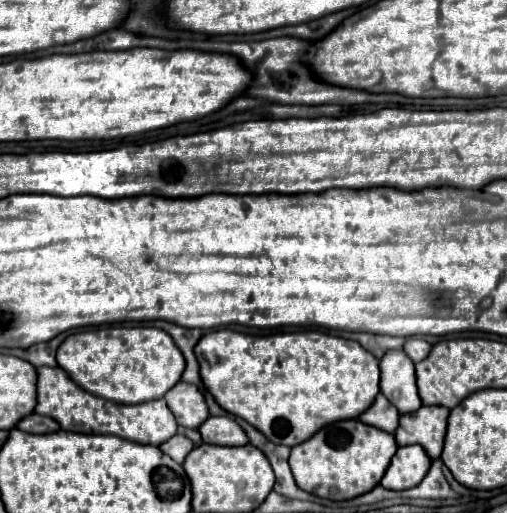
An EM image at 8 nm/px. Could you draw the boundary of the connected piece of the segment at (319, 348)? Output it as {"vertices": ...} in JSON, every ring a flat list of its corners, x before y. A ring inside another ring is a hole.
{"vertices":[[219,329,201,337,195,355,201,365,201,379,215,401,225,411,249,421,277,445,295,447,313,437,317,429,333,421,359,417,379,393,379,361,357,341,321,331,276,331,268,335,247,335,231,329]]}

